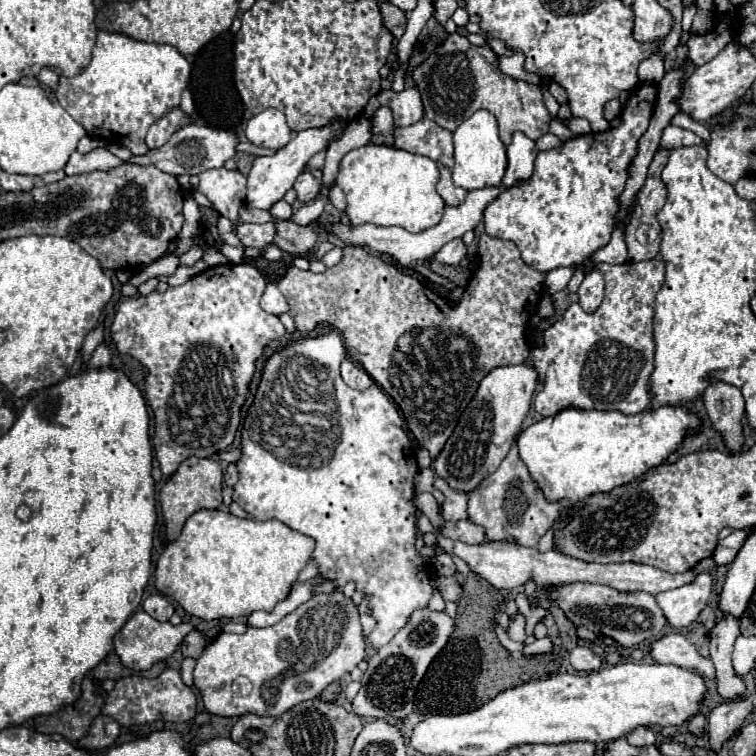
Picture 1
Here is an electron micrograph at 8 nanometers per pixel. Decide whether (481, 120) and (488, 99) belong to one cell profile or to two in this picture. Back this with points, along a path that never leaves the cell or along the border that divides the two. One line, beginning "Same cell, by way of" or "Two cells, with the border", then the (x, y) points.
Two cells, with the border (453, 132), (462, 121), (471, 117), (476, 111), (487, 109), (492, 115), (496, 116), (499, 125), (499, 136), (502, 143), (506, 146)

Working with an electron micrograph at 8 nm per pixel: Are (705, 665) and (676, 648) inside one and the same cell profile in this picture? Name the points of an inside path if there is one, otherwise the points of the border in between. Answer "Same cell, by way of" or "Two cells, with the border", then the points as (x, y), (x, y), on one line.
Same cell, by way of (673, 652)

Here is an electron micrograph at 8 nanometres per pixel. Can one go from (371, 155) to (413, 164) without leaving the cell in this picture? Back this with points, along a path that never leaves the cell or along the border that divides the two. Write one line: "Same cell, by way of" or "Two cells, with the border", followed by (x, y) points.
Same cell, by way of (384, 178)

